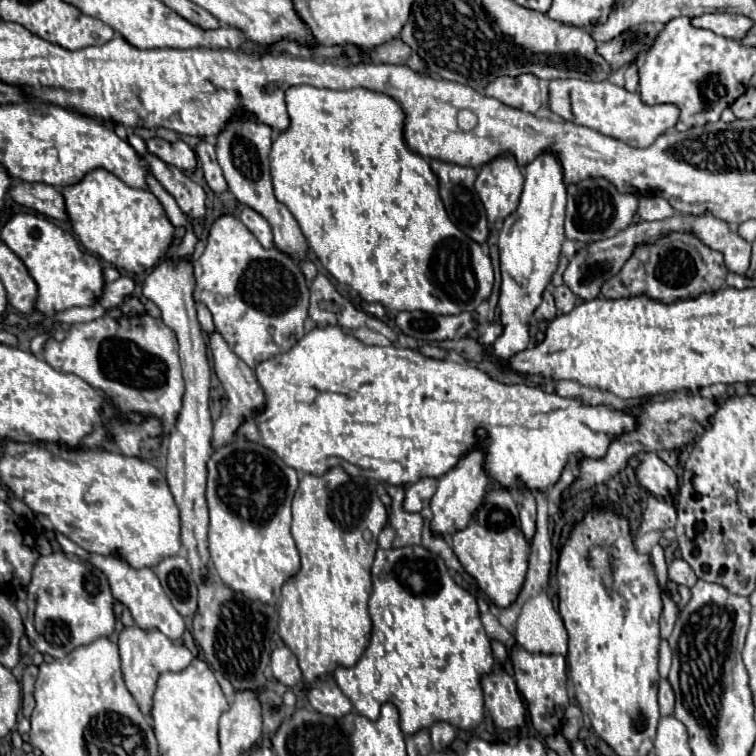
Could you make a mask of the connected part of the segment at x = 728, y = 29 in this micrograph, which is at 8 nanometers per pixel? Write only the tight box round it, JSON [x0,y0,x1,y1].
[691,12,753,40]

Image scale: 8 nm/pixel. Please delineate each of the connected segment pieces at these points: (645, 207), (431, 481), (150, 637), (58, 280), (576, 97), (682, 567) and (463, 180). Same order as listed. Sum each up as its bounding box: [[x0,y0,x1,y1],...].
[[637,194,675,222],[403,478,437,512],[119,626,193,718],[1,214,103,314],[549,80,679,148],[669,560,697,588],[429,160,489,244]]

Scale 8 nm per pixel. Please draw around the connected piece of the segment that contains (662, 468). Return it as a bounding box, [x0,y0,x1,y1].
[637,452,679,500]

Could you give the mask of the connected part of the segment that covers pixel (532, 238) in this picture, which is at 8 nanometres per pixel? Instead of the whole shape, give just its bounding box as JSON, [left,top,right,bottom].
[493,154,565,364]

